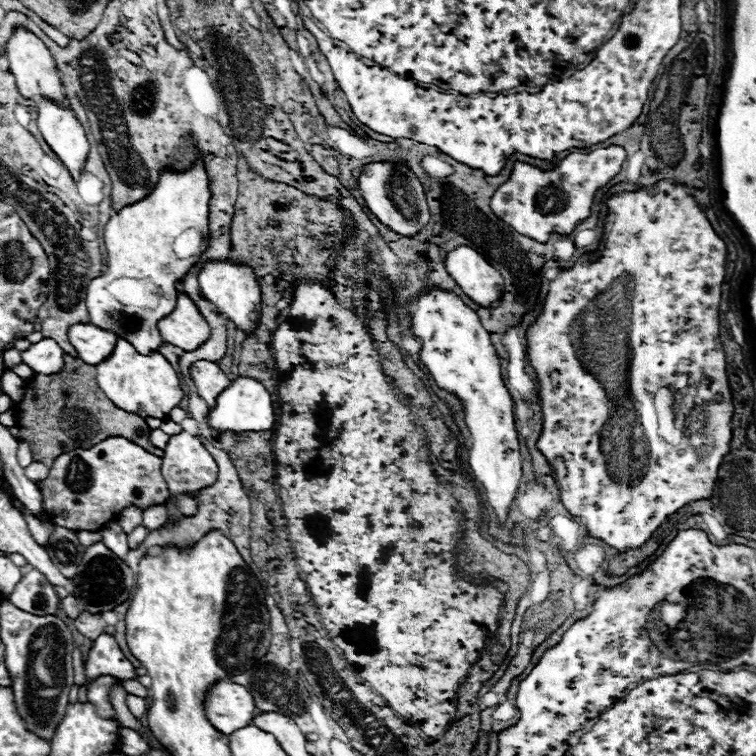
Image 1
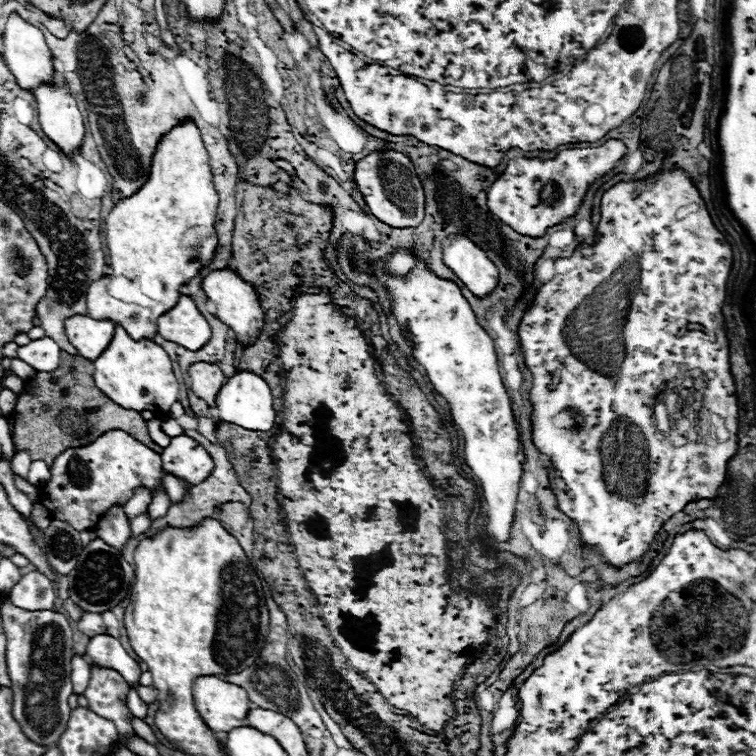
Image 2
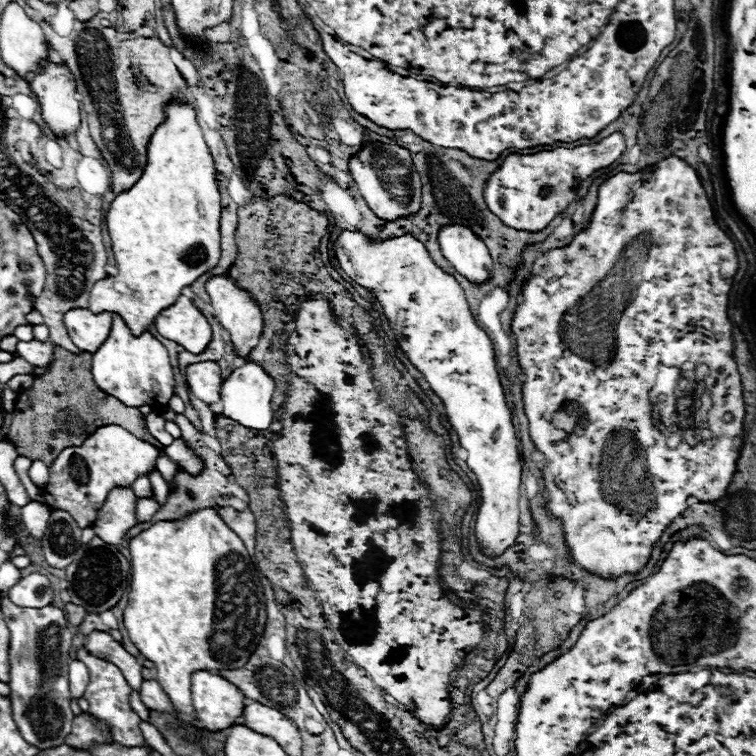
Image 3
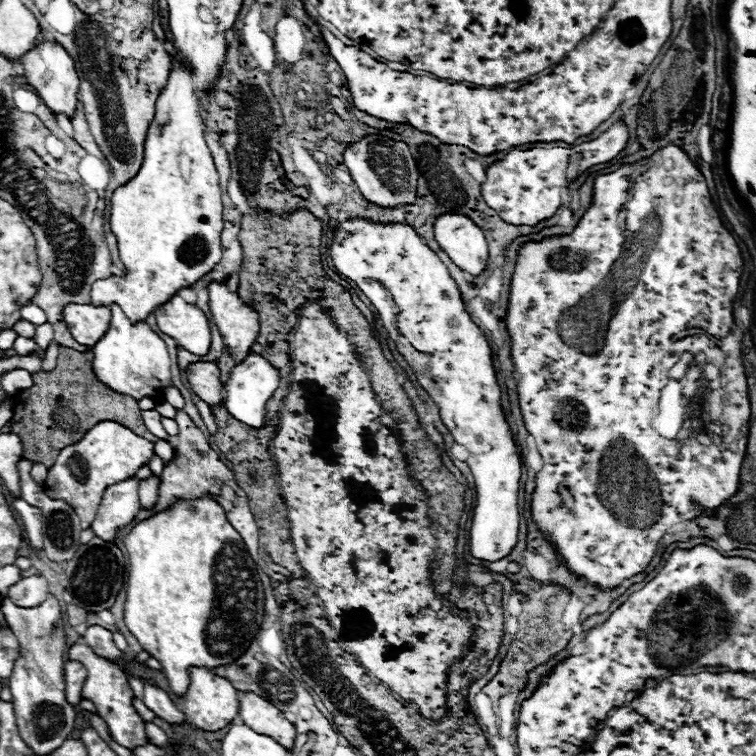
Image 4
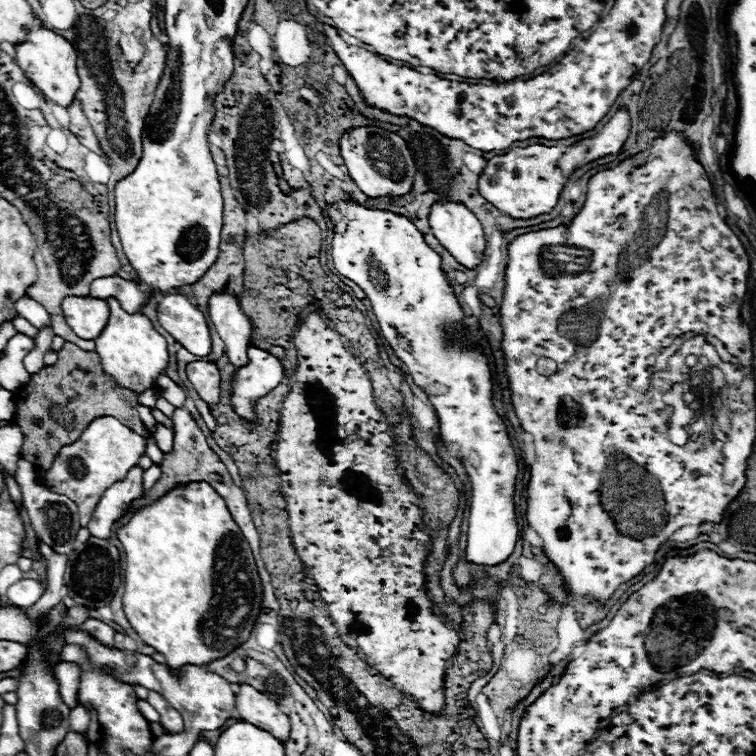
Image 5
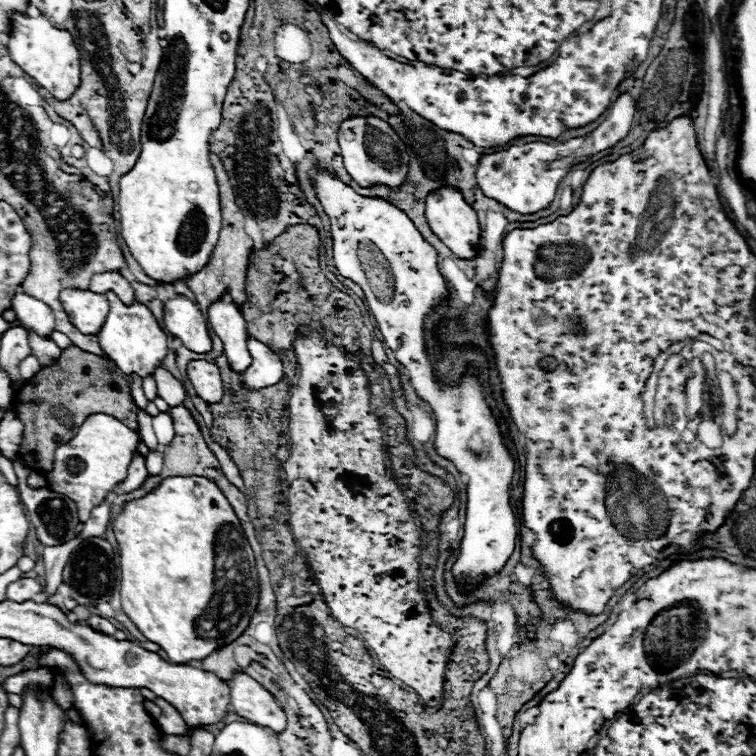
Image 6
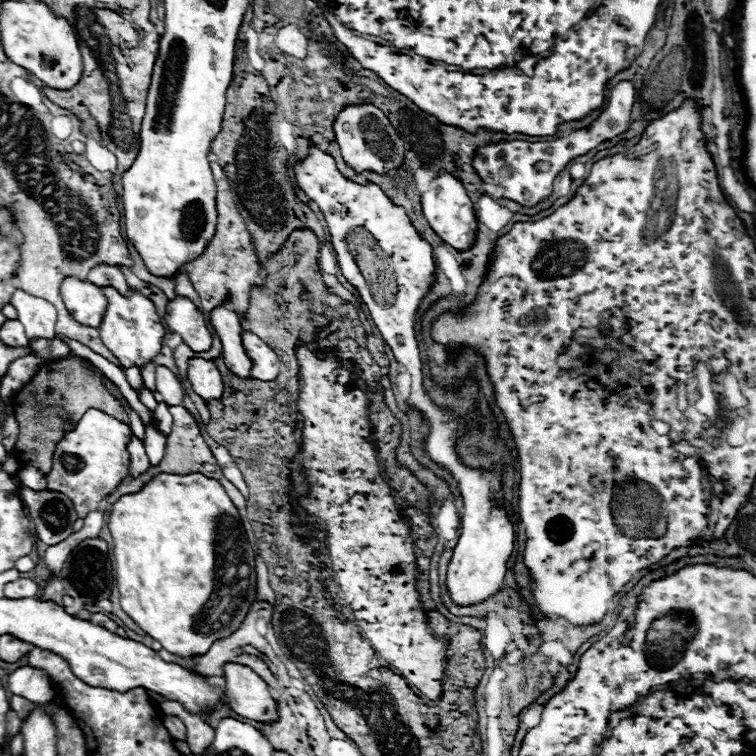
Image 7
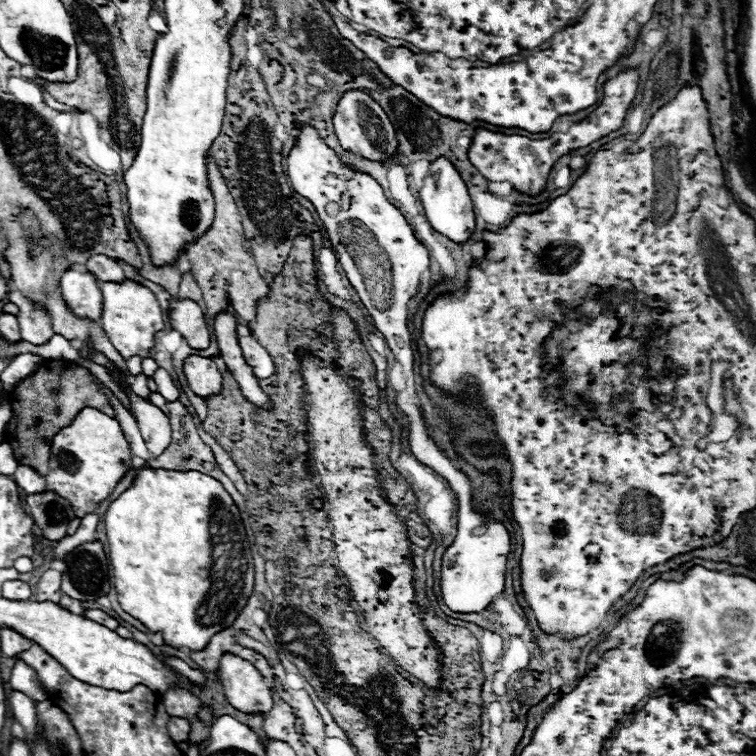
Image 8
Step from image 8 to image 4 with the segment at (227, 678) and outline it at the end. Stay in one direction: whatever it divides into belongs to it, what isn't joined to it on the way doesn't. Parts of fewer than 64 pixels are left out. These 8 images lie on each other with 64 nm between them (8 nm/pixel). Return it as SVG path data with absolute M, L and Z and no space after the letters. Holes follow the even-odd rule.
M244 692L244 694L240 694L240 712L238 714L246 726L254 728L254 732L272 736L286 750L294 748L296 728L270 702L262 700L260 696L256 696L252 692Z

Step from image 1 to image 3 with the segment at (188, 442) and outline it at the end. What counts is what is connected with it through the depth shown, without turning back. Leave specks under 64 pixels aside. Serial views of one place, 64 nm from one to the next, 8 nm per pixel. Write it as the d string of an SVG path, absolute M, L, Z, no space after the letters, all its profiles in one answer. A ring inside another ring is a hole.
M176 438L170 446L164 448L166 456L182 470L186 470L188 474L192 476L198 476L202 470L204 470L204 462L202 458L198 458L198 454L182 440L182 438Z

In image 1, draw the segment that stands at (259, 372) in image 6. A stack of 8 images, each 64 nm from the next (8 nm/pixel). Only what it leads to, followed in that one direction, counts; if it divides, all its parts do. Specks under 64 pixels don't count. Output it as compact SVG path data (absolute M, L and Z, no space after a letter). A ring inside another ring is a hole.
M236 378L222 396L218 396L218 404L210 410L208 414L208 426L214 430L214 434L222 432L260 432L260 430L270 430L274 426L274 408L272 408L272 398L266 392L266 388L252 378Z

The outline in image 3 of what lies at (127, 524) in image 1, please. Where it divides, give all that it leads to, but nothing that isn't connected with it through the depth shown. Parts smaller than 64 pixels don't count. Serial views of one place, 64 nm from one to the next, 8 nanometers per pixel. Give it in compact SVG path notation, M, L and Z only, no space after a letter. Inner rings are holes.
M140 476L134 484L132 484L132 492L134 492L134 496L136 496L136 500L140 500L140 498L150 498L150 480L148 480L148 476Z

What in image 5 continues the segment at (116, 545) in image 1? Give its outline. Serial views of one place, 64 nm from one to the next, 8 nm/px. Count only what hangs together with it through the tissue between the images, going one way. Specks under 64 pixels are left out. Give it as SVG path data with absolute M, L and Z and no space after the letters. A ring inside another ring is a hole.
M134 466L128 476L116 484L112 484L104 496L100 498L92 520L88 522L88 530L92 536L108 540L112 536L112 528L120 522L132 508L132 502L142 496L142 468Z

